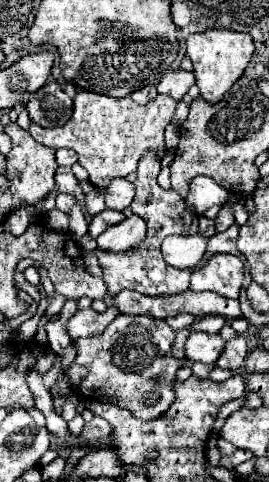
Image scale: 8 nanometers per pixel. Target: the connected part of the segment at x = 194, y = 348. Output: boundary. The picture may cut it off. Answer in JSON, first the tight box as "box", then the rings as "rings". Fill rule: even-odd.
{"box":[185,332,225,364],"rings":[[[193,332],[185,344],[185,356],[203,364],[215,364],[225,348],[225,340],[219,334]]]}

